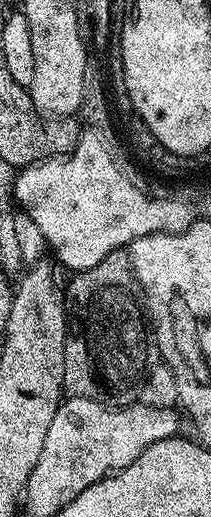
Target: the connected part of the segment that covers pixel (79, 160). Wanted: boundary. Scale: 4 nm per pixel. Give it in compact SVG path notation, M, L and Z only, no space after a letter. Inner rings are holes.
M80 133L80 140L74 145L71 152L62 156L51 156L49 160L40 160L36 164L30 164L21 168L16 175L16 200L20 203L19 211L26 215L42 230L46 238L51 255L56 255L66 267L72 268L73 273L84 272L90 266L98 266L106 254L110 254L116 248L131 246L138 238L153 236L159 232L166 234L178 234L186 230L192 224L189 208L176 208L176 203L168 201L146 201L132 188L122 182L118 184L116 172L112 172L112 163L104 148L100 147L95 136L85 136ZM100 170L110 170L114 178L100 180Z

